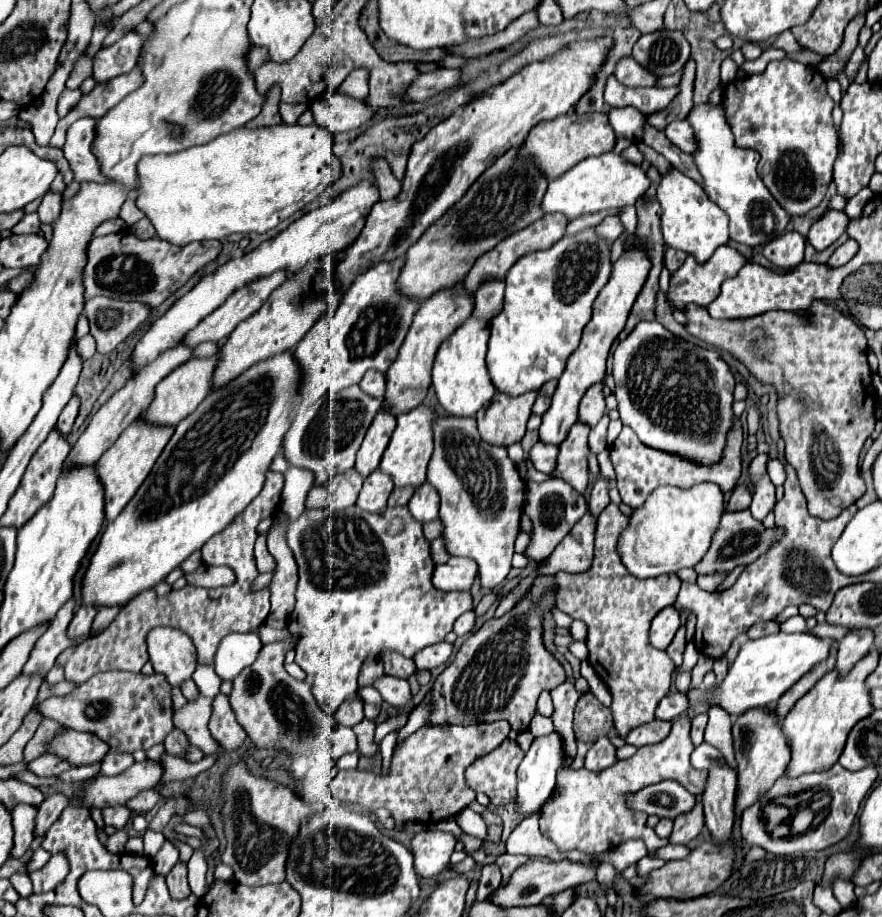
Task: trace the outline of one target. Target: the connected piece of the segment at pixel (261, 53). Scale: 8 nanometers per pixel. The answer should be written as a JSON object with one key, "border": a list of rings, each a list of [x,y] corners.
{"border":[[[252,47],[250,53],[248,53],[248,67],[250,67],[250,71],[254,71],[256,67],[260,67],[264,61],[266,61],[266,51]]]}

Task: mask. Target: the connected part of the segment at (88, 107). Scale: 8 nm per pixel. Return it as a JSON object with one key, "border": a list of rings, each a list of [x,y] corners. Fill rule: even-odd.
{"border":[[[140,67],[134,69],[132,73],[128,75],[120,75],[116,77],[114,81],[108,81],[108,83],[100,83],[96,85],[86,97],[82,97],[78,101],[78,105],[58,121],[58,127],[56,127],[56,133],[54,137],[50,139],[50,145],[52,147],[62,147],[64,145],[64,139],[66,139],[66,129],[78,121],[80,117],[94,117],[94,119],[100,119],[102,115],[106,115],[114,105],[118,105],[126,95],[130,95],[132,91],[136,91],[142,83],[142,77],[140,77]]]}

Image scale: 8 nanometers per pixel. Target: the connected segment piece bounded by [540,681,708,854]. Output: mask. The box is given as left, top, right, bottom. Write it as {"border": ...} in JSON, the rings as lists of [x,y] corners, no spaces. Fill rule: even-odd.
{"border":[[[572,683],[558,685],[552,693],[554,701],[554,731],[560,733],[560,739],[564,741],[564,765],[557,773],[556,789],[550,801],[542,807],[540,815],[540,829],[546,837],[550,837],[560,849],[580,849],[584,853],[604,853],[612,847],[618,847],[626,839],[644,839],[648,851],[654,851],[654,847],[668,845],[668,839],[660,839],[650,827],[646,827],[646,815],[640,811],[632,811],[626,805],[626,795],[638,793],[640,789],[672,779],[678,781],[682,787],[686,787],[693,795],[702,794],[708,771],[698,771],[690,765],[690,753],[694,751],[692,739],[690,739],[690,717],[680,715],[672,721],[670,735],[656,743],[646,745],[636,751],[634,757],[626,761],[616,761],[612,767],[602,769],[598,773],[588,769],[570,769],[574,757],[576,757],[576,739],[572,731],[572,713],[578,697],[584,695],[576,691]]]}

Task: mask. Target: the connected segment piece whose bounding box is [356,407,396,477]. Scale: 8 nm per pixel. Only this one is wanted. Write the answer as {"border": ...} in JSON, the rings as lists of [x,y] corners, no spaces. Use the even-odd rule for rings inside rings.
{"border":[[[382,407],[374,417],[362,441],[362,447],[358,449],[356,455],[356,469],[360,471],[362,477],[368,477],[372,471],[378,469],[378,463],[382,459],[384,449],[388,447],[394,429],[396,429],[396,417],[392,417],[392,413],[388,413],[386,407]]]}

